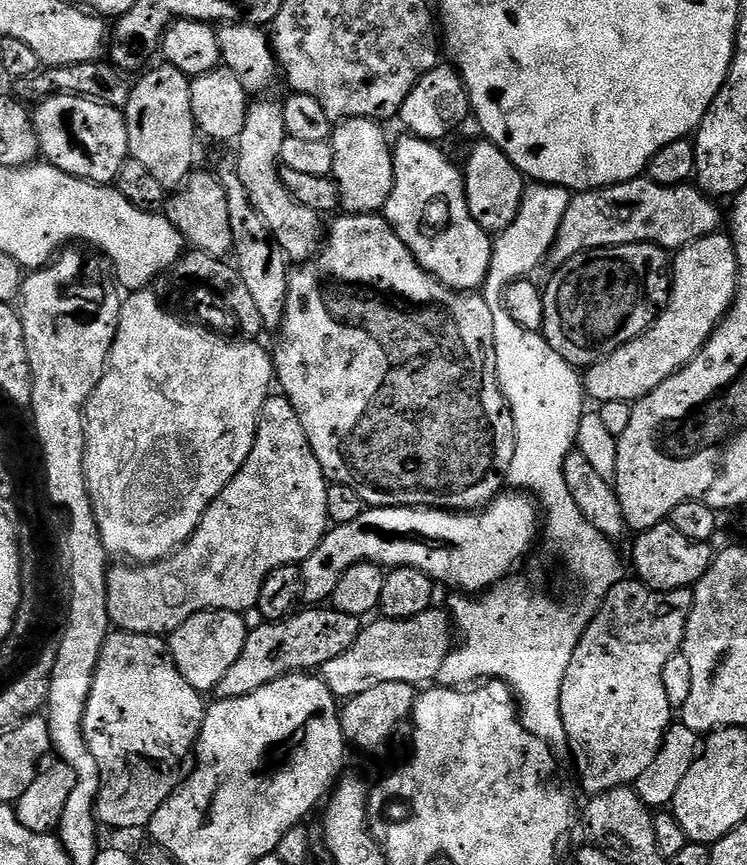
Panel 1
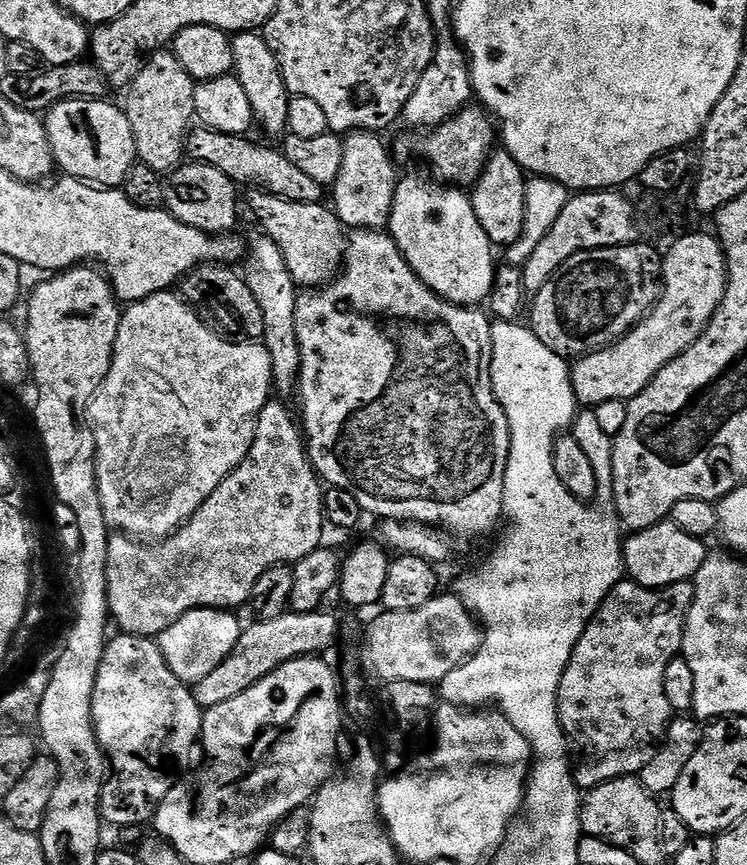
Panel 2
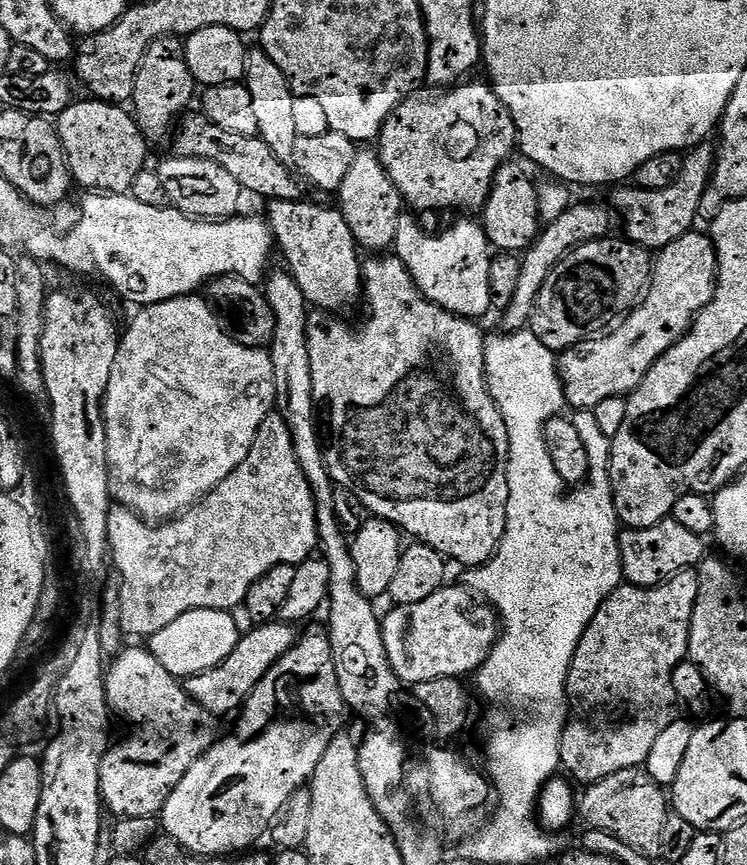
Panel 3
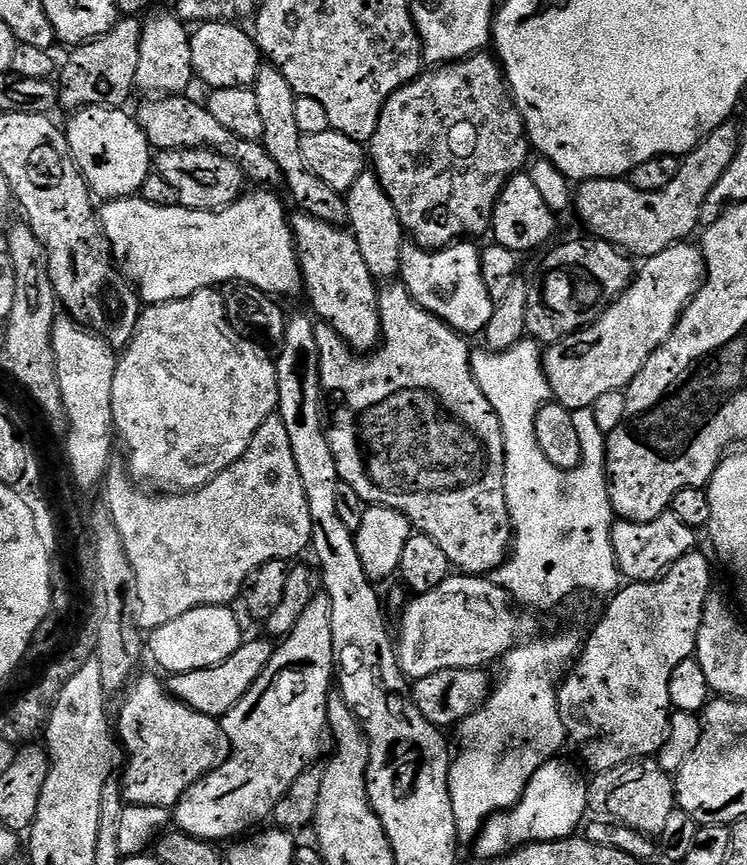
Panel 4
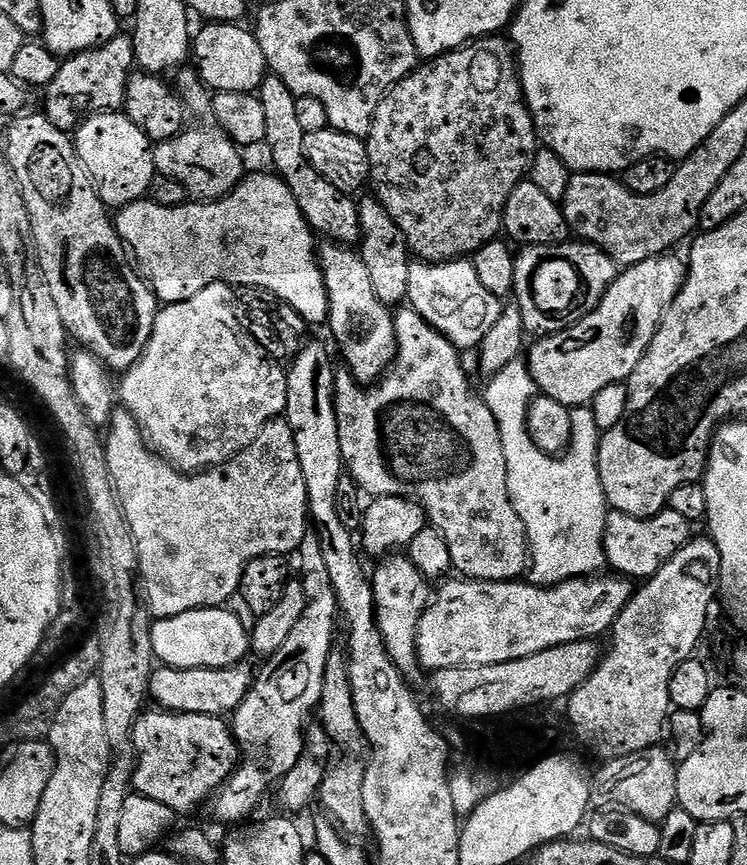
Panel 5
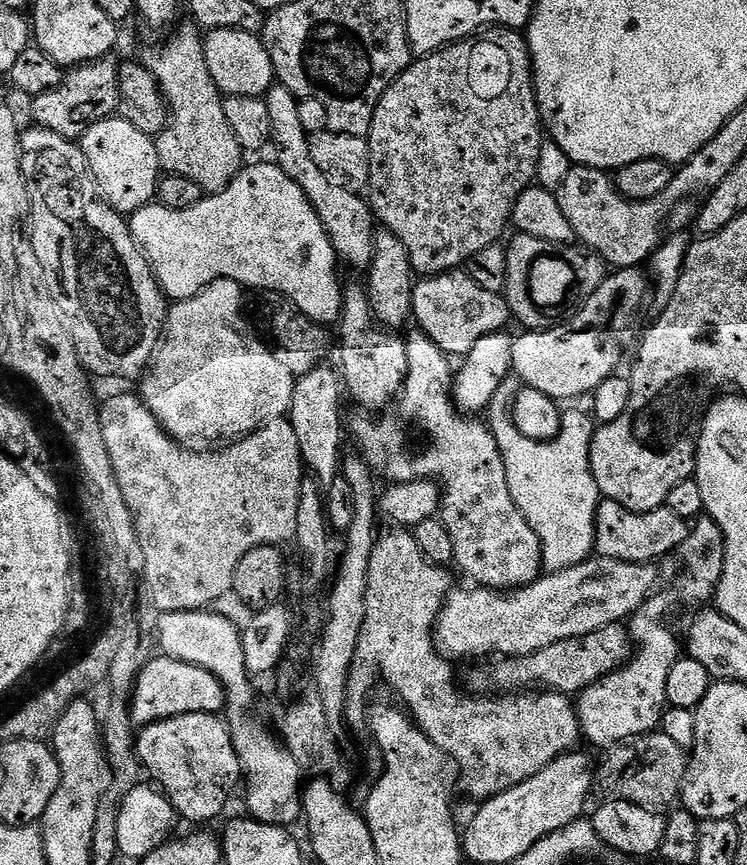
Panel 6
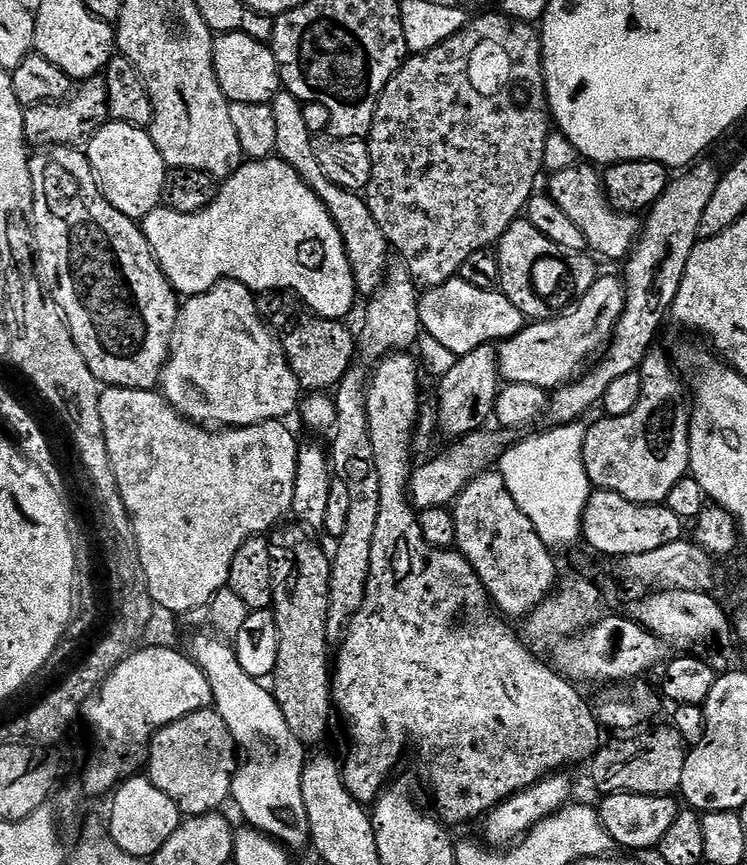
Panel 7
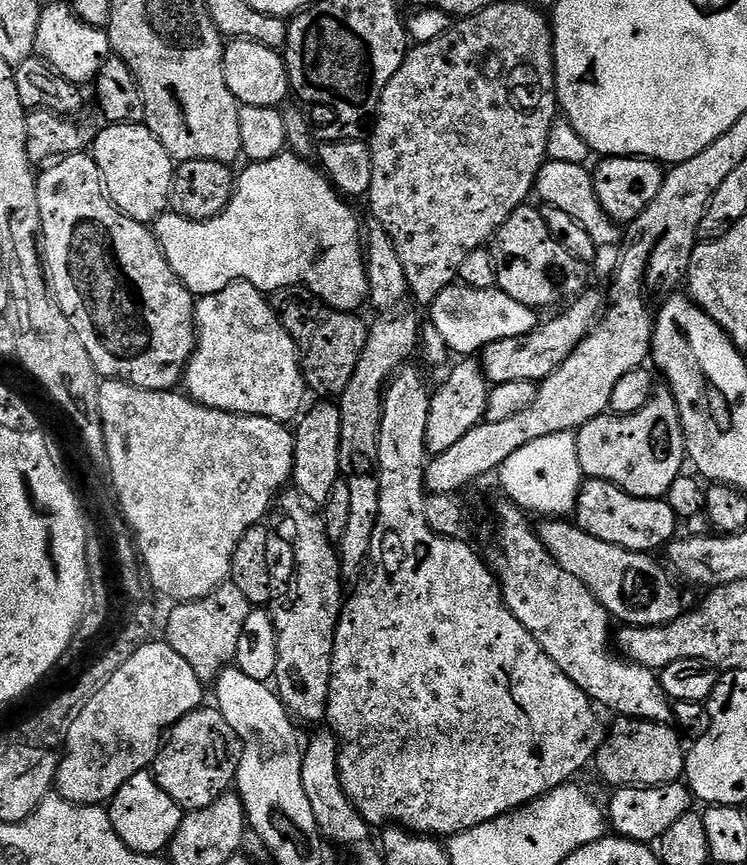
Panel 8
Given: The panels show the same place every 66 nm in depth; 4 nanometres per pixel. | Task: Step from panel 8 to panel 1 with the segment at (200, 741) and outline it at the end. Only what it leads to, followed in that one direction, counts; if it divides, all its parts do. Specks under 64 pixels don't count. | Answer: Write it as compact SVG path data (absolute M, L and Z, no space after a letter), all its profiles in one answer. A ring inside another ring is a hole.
M119 630L109 631L106 642L102 646L102 654L98 658L96 669L92 675L92 685L86 702L86 710L84 711L84 737L90 746L90 754L94 754L94 758L100 767L100 792L96 796L96 819L103 827L105 824L108 828L147 829L151 825L154 814L158 814L160 807L168 801L169 797L172 796L172 791L178 787L182 779L182 773L185 771L184 763L187 760L189 763L193 759L196 740L200 737L200 731L202 730L205 707L205 697L194 686L190 686L189 682L186 682L186 678L182 676L178 666L172 660L169 645L161 637L121 632Z

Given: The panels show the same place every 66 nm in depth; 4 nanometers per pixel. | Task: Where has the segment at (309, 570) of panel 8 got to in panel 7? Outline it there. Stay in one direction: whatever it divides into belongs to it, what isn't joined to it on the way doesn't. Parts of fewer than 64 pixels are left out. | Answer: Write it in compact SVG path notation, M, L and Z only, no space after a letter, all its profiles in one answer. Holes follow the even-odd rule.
M304 540L296 548L296 585L292 588L292 604L276 612L280 645L278 646L278 662L274 673L276 688L274 695L282 714L286 718L286 726L298 738L301 744L311 746L320 744L328 732L328 723L334 720L334 697L330 683L330 656L328 660L328 595L330 594L330 574L332 562L329 553L323 552L312 540Z

